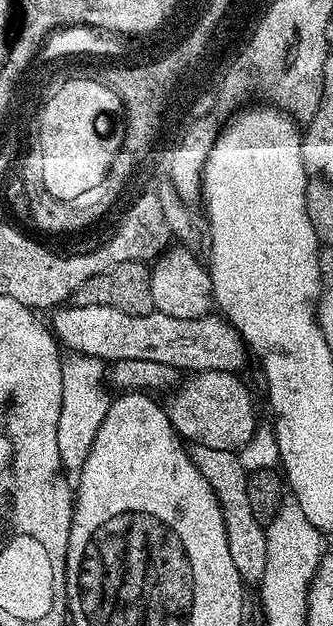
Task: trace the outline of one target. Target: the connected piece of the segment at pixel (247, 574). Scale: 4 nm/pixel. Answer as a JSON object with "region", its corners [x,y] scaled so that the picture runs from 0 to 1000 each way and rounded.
{"region":[[[577,711],[571,722],[583,746],[595,746],[601,757],[631,772],[631,778],[673,818],[679,858],[691,867],[691,893],[703,893],[703,906],[715,906],[715,919],[739,931],[775,931],[799,912],[799,855],[793,853],[796,840],[781,839],[775,831],[763,829],[763,810],[751,807],[751,794],[742,791],[751,757],[733,751],[718,728],[700,720],[655,720],[643,714]]]}

